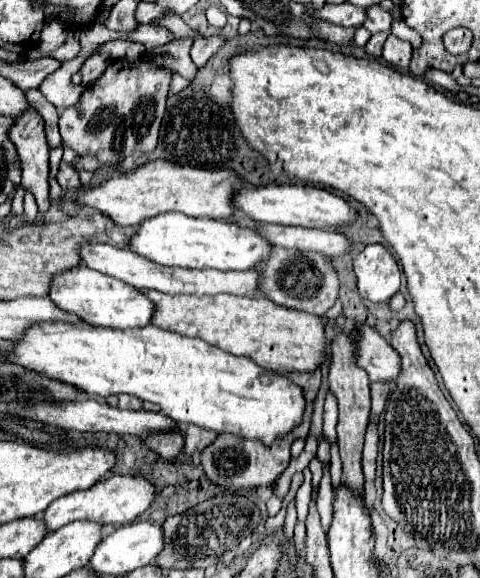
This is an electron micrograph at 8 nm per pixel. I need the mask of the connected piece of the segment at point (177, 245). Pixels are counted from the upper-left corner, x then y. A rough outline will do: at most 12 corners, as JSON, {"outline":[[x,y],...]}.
{"outline":[[166,212],[130,250],[164,266],[246,270],[272,244],[228,220]]}

